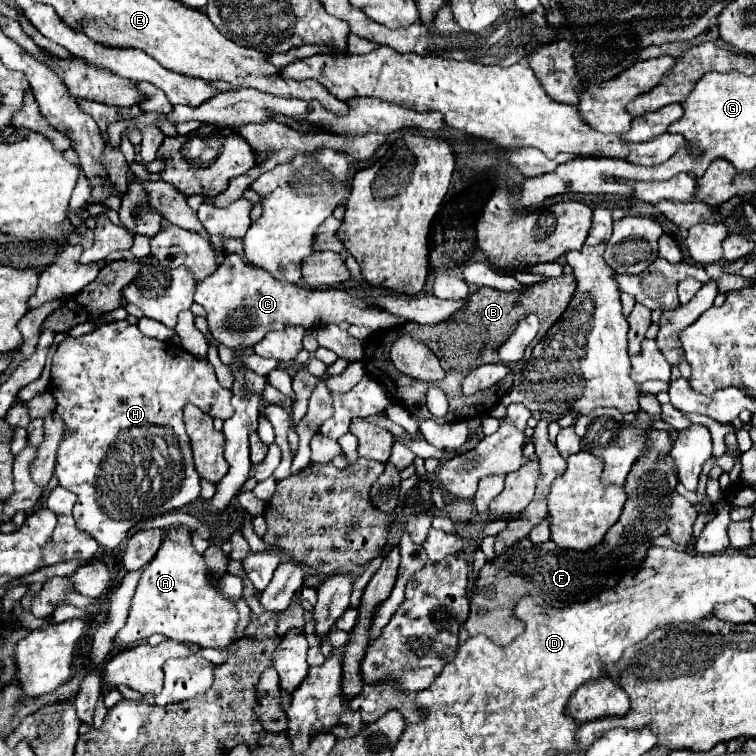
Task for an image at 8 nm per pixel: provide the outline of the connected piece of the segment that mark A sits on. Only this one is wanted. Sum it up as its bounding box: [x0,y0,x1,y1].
[114,528,238,648]

